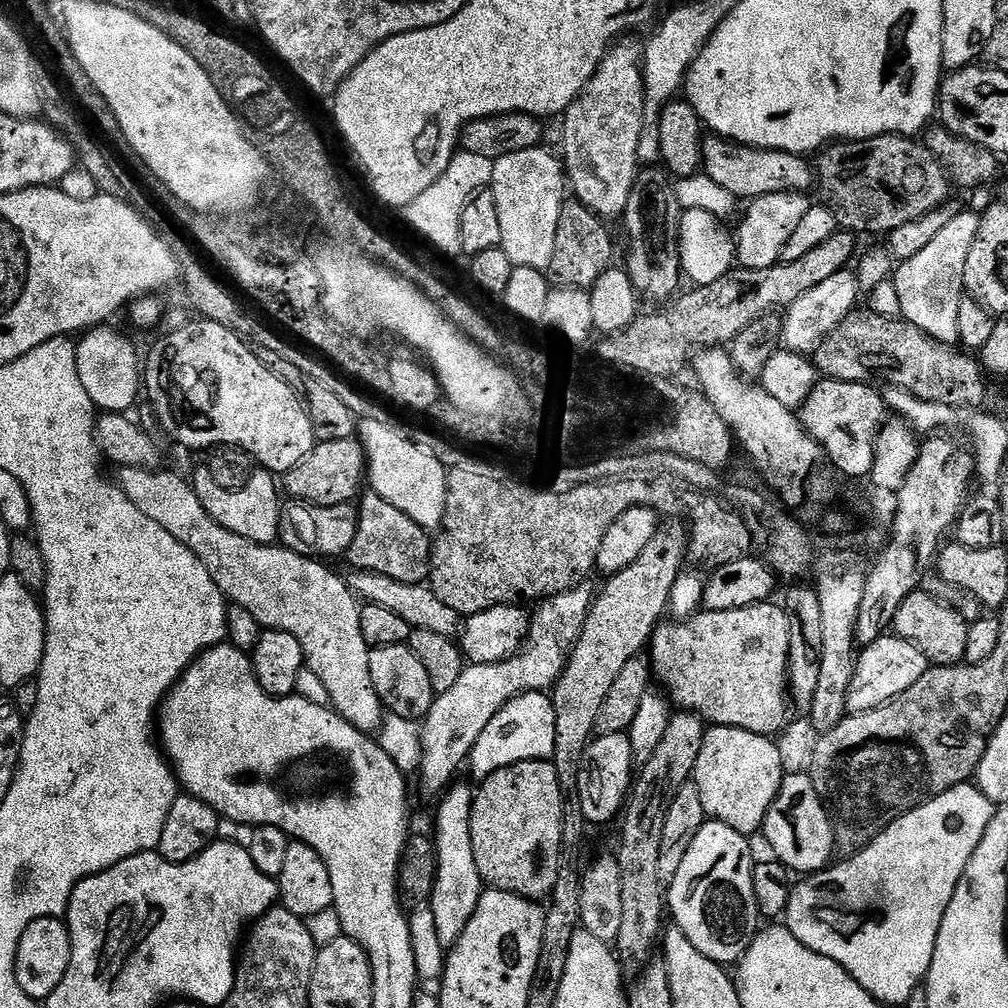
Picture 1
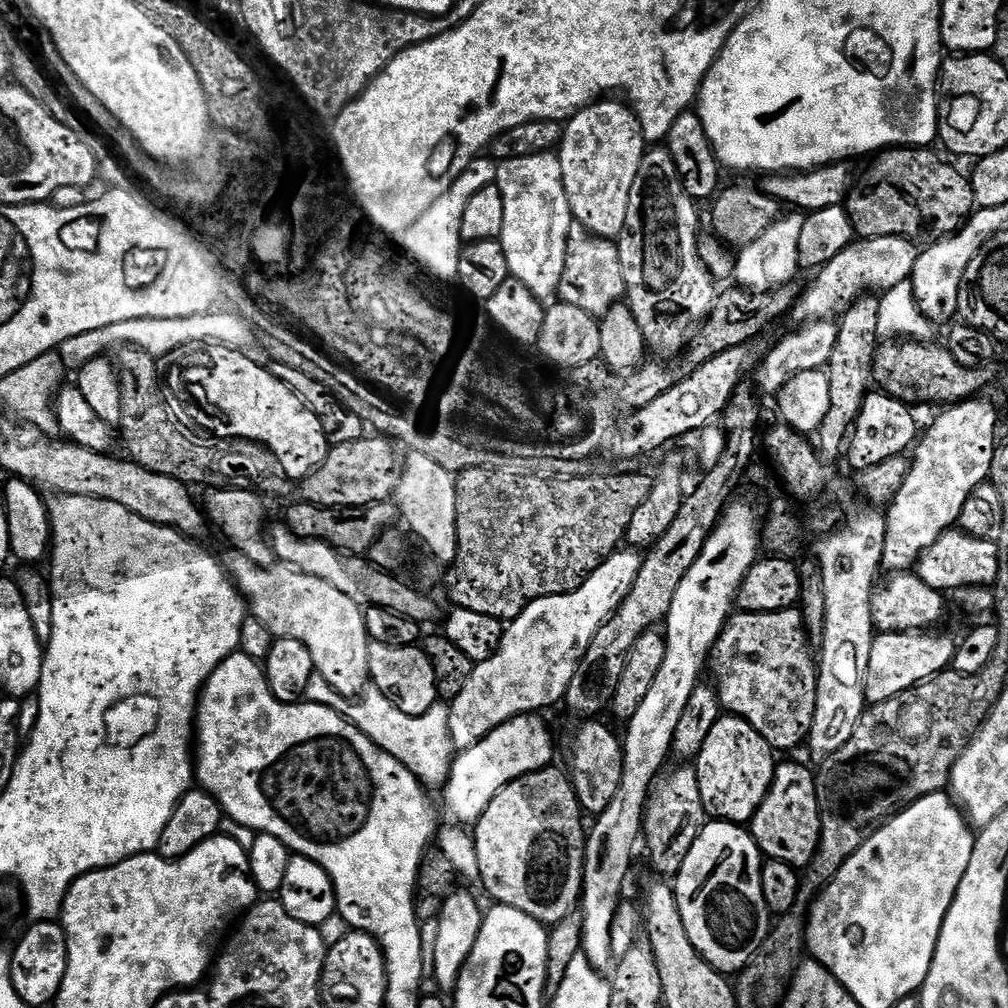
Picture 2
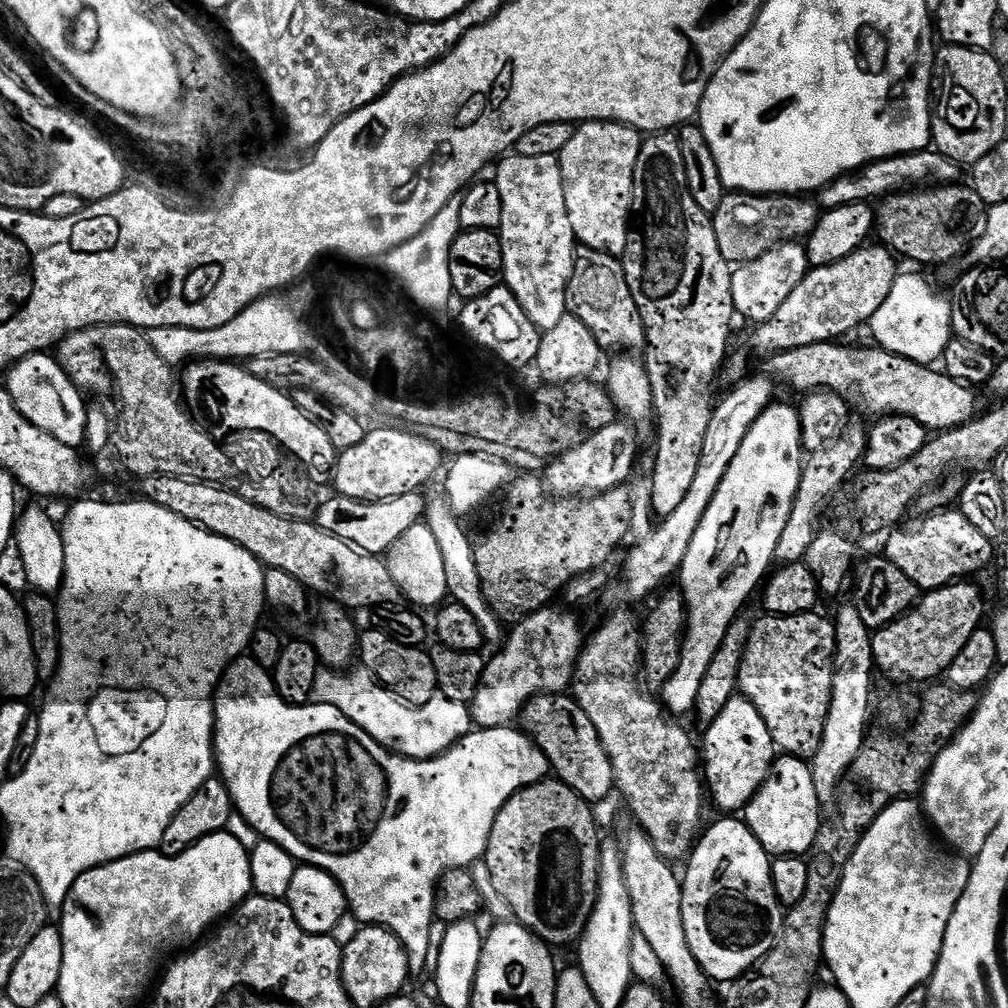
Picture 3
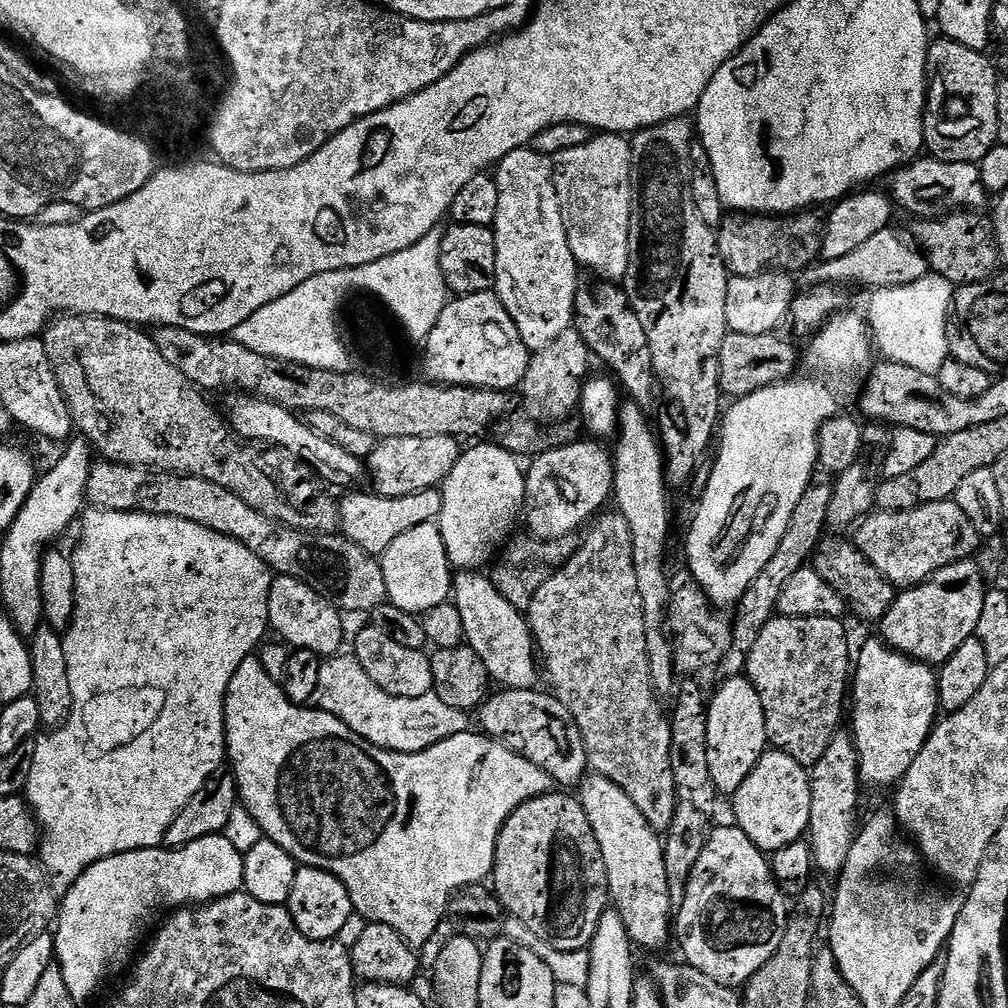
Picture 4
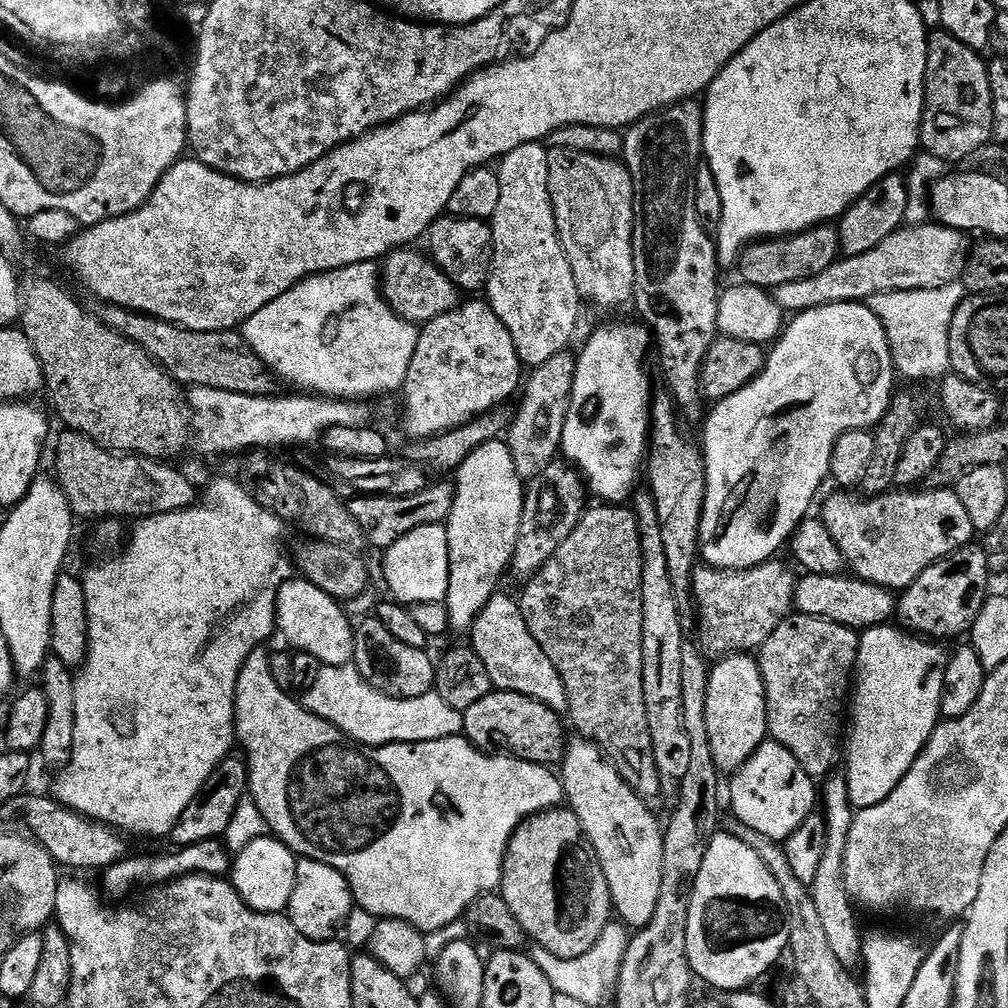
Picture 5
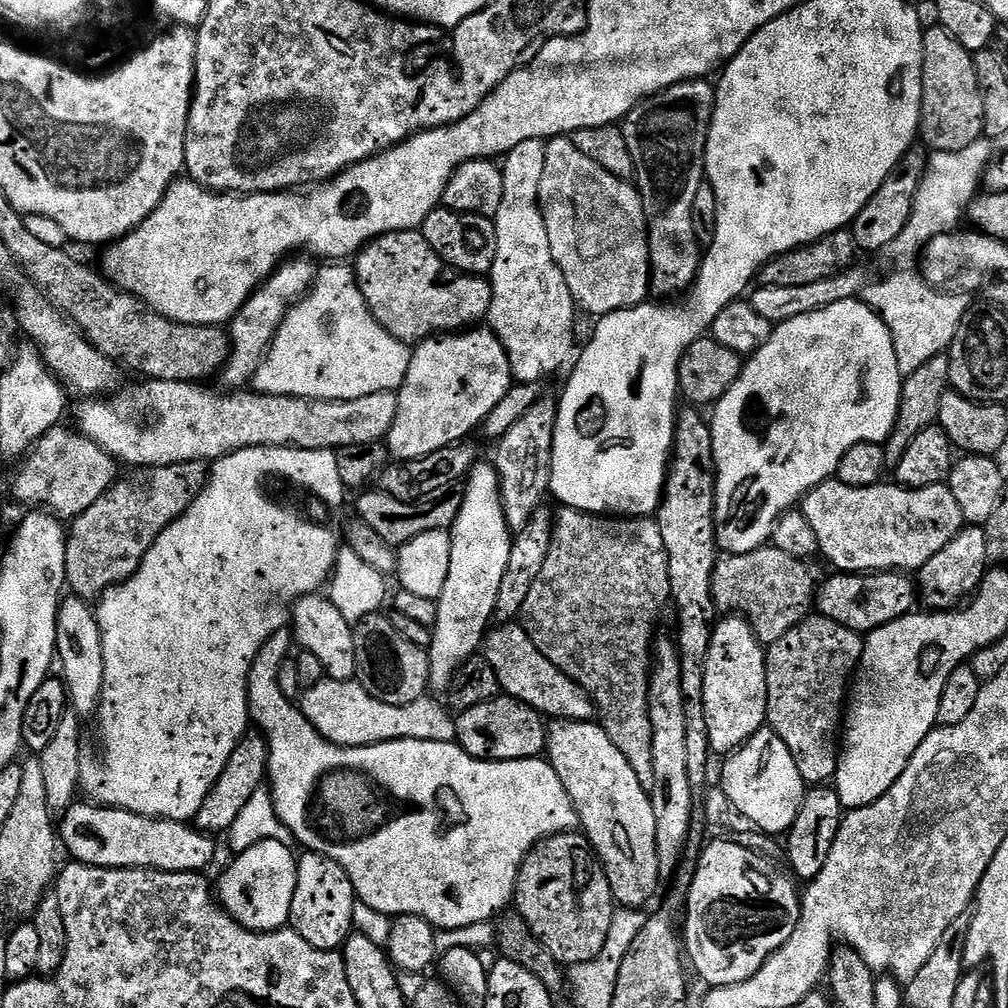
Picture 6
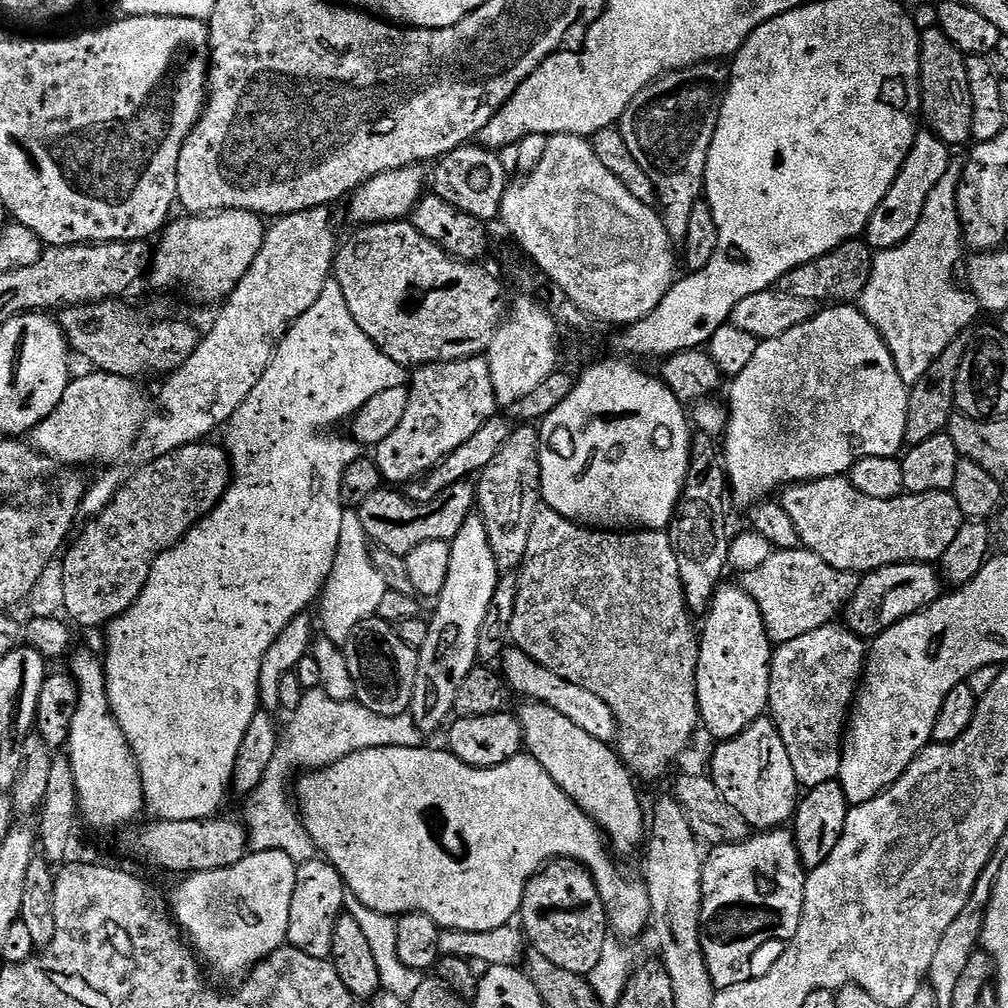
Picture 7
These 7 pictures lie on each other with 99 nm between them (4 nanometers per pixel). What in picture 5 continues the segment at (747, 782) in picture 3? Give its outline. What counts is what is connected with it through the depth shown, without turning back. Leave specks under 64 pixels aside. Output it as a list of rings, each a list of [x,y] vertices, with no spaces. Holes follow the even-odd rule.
[[[733,652],[711,665],[710,686],[706,686],[706,730],[710,734],[710,754],[714,754],[716,770],[721,774],[735,774],[754,754],[754,750],[769,739],[768,703],[764,697],[760,662],[755,655]]]

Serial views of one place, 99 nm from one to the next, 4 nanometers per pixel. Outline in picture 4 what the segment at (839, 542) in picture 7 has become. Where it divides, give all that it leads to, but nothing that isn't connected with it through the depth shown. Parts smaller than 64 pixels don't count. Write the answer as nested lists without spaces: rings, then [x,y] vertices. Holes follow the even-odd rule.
[[[951,499],[930,502],[926,506],[918,506],[914,510],[905,512],[873,511],[872,515],[855,529],[854,543],[860,553],[897,589],[907,590],[932,579],[933,574],[938,570],[942,570],[954,562],[975,557],[981,548],[982,537],[974,530],[970,518],[966,518],[966,514],[962,514],[955,499]]]

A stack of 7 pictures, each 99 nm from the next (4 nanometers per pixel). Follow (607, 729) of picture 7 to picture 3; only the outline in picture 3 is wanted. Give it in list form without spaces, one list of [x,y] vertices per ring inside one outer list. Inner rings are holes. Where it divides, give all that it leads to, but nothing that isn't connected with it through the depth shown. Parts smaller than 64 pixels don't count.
[[[429,499],[427,501],[426,523],[428,528],[433,531],[434,537],[436,537],[438,542],[438,549],[441,550],[443,565],[446,568],[447,595],[455,603],[462,605],[466,610],[470,610],[470,614],[474,614],[484,639],[489,645],[496,643],[496,645],[499,645],[502,640],[502,634],[500,636],[502,621],[499,616],[492,613],[492,607],[486,602],[484,591],[478,578],[478,566],[474,562],[473,541],[471,539],[468,541],[468,536],[464,533],[463,526],[460,525],[463,523],[458,519],[456,513],[452,511],[447,499]]]

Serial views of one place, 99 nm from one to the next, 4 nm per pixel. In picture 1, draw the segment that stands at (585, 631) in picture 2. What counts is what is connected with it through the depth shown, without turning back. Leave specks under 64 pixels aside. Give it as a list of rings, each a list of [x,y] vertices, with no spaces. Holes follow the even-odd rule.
[[[588,584],[566,591],[562,595],[547,598],[539,603],[539,608],[533,613],[528,639],[521,645],[520,651],[509,660],[494,664],[467,665],[461,678],[458,678],[457,685],[453,689],[439,693],[431,710],[422,722],[422,735],[420,737],[420,784],[428,792],[443,793],[445,789],[453,783],[456,771],[460,768],[460,763],[467,761],[472,754],[472,747],[478,742],[478,738],[489,725],[494,714],[501,709],[506,702],[514,700],[522,693],[526,692],[546,692],[549,691],[561,677],[564,667],[567,665],[567,657],[562,654],[564,644],[573,645],[579,637],[582,628],[593,606],[594,593]]]

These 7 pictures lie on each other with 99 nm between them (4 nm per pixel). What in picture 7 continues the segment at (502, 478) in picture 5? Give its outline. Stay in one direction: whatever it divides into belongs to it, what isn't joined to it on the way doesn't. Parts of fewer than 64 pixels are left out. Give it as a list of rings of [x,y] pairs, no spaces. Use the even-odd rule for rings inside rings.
[[[479,515],[468,516],[462,530],[458,530],[450,543],[449,573],[435,601],[436,613],[428,620],[426,646],[418,650],[418,682],[414,682],[410,709],[414,722],[426,734],[432,734],[440,727],[441,731],[449,723],[454,698],[458,698],[458,686],[462,686],[462,678],[466,678],[468,671],[477,667],[478,634],[502,575],[496,565],[494,550],[490,550],[486,526]]]

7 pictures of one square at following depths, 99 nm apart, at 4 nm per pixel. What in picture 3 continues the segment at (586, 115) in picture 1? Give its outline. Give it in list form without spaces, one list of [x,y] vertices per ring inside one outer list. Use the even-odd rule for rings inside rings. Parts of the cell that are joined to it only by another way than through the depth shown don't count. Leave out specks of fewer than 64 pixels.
[[[592,118],[589,121],[589,124],[581,123],[577,127],[574,138],[570,138],[566,150],[562,150],[559,155],[562,182],[566,190],[566,214],[570,214],[570,226],[574,226],[576,239],[583,247],[593,248],[620,258],[623,257],[628,241],[634,170],[638,162],[642,136],[636,129],[625,124],[616,124],[612,120]]]

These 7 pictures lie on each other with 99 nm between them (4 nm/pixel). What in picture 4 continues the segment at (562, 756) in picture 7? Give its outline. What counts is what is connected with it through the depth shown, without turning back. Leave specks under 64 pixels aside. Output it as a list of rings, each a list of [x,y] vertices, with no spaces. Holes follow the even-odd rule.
[[[592,774],[579,785],[578,799],[590,818],[594,838],[602,850],[602,862],[606,866],[608,895],[614,909],[621,916],[633,945],[644,948],[660,948],[674,932],[674,909],[670,898],[670,886],[666,882],[664,845],[655,828],[646,822],[642,810],[630,802],[626,790],[622,790],[610,778]]]

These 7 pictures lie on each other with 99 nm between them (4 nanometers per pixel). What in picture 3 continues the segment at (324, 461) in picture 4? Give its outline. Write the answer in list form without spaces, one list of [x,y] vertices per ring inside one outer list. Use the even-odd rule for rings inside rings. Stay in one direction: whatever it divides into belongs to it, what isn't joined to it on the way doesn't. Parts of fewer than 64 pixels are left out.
[[[204,358],[199,362],[189,363],[184,370],[182,392],[187,403],[192,405],[200,400],[201,406],[208,411],[209,418],[218,427],[225,428],[228,434],[254,432],[265,437],[273,436],[268,438],[277,445],[280,443],[298,463],[305,464],[312,472],[328,474],[336,467],[338,453],[334,442],[330,442],[322,426],[302,414],[302,410],[298,410],[287,391],[262,382],[262,378],[254,378],[254,374],[250,374],[247,367],[239,363],[225,362],[220,358]]]

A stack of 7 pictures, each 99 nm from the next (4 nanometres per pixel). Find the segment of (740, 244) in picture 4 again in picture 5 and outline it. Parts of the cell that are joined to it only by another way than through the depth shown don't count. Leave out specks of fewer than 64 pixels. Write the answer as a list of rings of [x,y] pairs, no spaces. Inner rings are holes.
[[[831,223],[820,224],[797,232],[795,236],[765,238],[749,244],[740,253],[739,279],[755,288],[775,290],[778,286],[786,286],[786,282],[802,282],[802,278],[814,278],[814,274],[830,270],[841,256],[839,231]]]

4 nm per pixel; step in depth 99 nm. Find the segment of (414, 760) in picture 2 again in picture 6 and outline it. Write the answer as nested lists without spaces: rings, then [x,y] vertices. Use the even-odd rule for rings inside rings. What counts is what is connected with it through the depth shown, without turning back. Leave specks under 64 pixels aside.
[[[327,678],[318,682],[318,686],[307,689],[298,701],[300,711],[314,726],[314,730],[318,730],[318,734],[324,740],[343,748],[366,748],[370,744],[381,744],[391,740],[455,741],[456,722],[453,713],[443,703],[440,704],[435,704],[431,698],[425,698],[410,702],[406,706],[390,706],[386,702],[378,702],[378,698],[368,695],[366,689],[356,680],[329,680]]]

